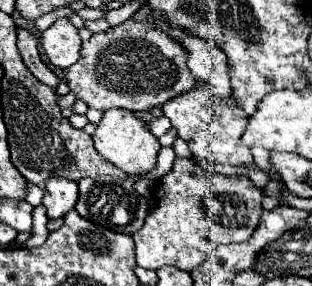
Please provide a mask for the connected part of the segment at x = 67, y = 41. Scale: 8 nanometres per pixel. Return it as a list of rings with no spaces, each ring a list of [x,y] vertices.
[[[57,19],[49,29],[43,31],[41,47],[55,67],[67,69],[79,59],[81,37],[69,19]]]

